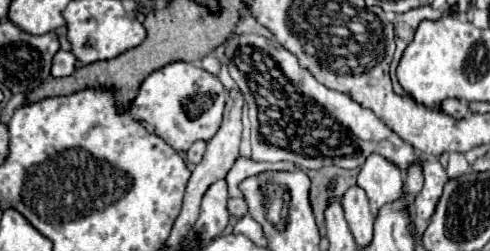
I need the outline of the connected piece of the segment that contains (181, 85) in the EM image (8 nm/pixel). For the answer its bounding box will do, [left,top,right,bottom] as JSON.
[130,63,228,153]

